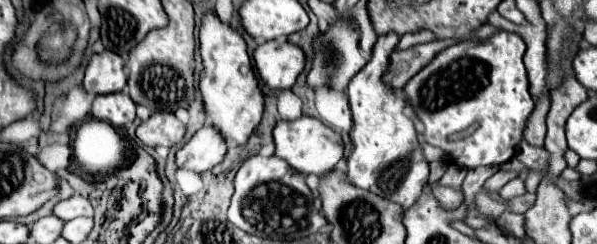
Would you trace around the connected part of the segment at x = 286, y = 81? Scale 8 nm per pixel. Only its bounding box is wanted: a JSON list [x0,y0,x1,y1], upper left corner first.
[253,37,305,89]

